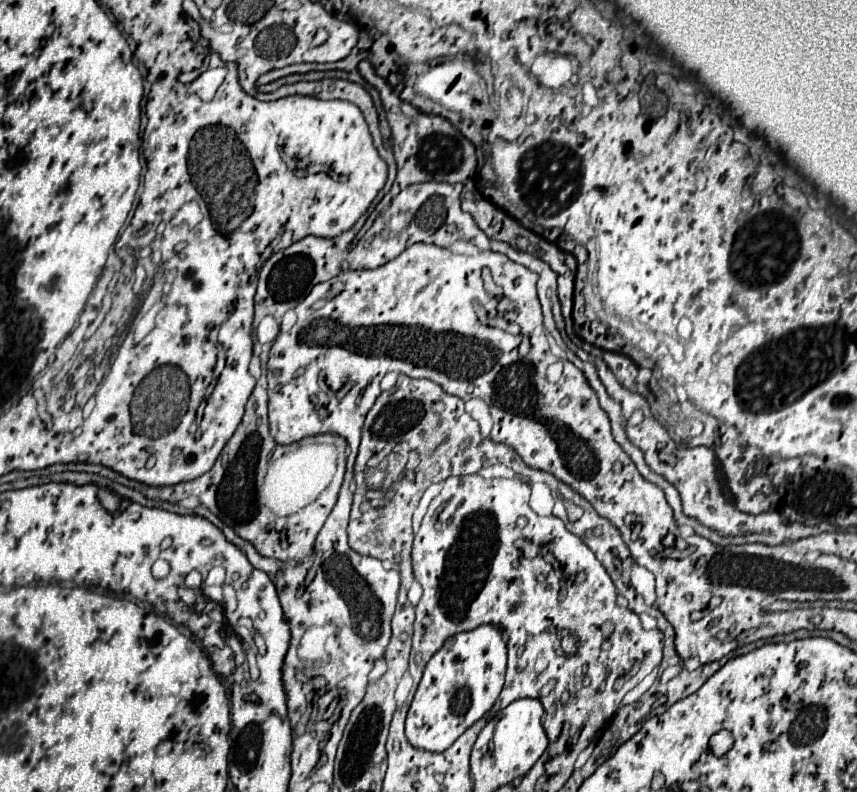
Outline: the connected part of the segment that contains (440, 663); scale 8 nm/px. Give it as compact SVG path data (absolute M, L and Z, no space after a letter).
M481 624L475 630L447 638L443 648L429 658L423 670L405 720L407 740L427 752L447 750L471 724L491 710L503 688L505 668L507 644L497 626Z

